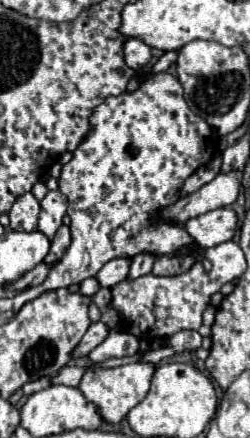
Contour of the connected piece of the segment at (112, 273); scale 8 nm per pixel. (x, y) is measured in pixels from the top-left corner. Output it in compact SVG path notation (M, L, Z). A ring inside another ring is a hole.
M116 259L116 261L108 261L108 265L104 265L104 269L100 269L100 273L96 275L100 287L114 287L118 285L120 281L126 279L128 275L128 265L130 261L128 259Z

